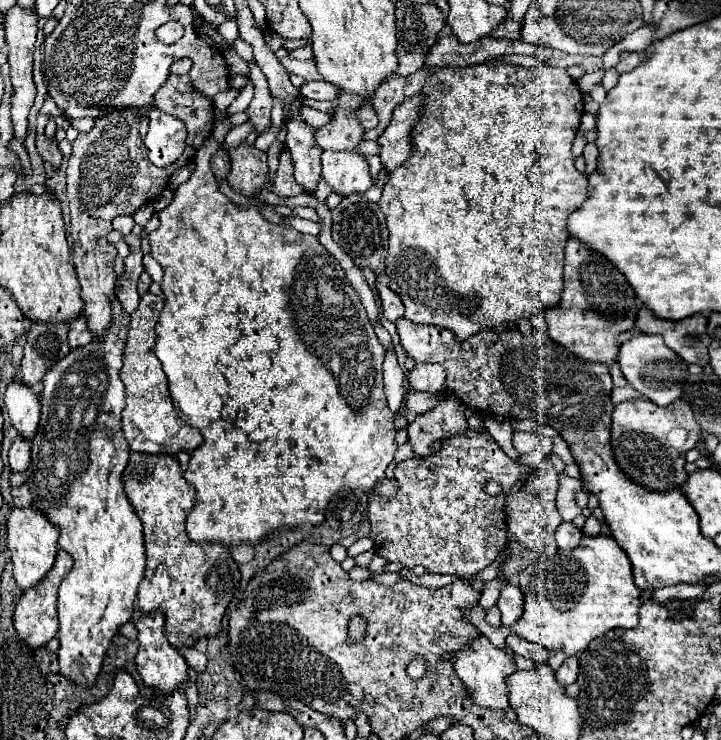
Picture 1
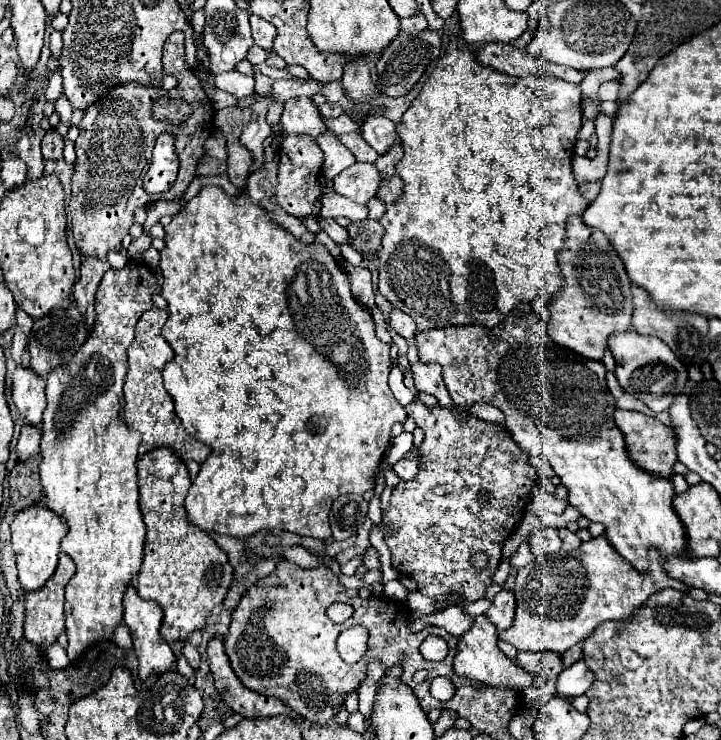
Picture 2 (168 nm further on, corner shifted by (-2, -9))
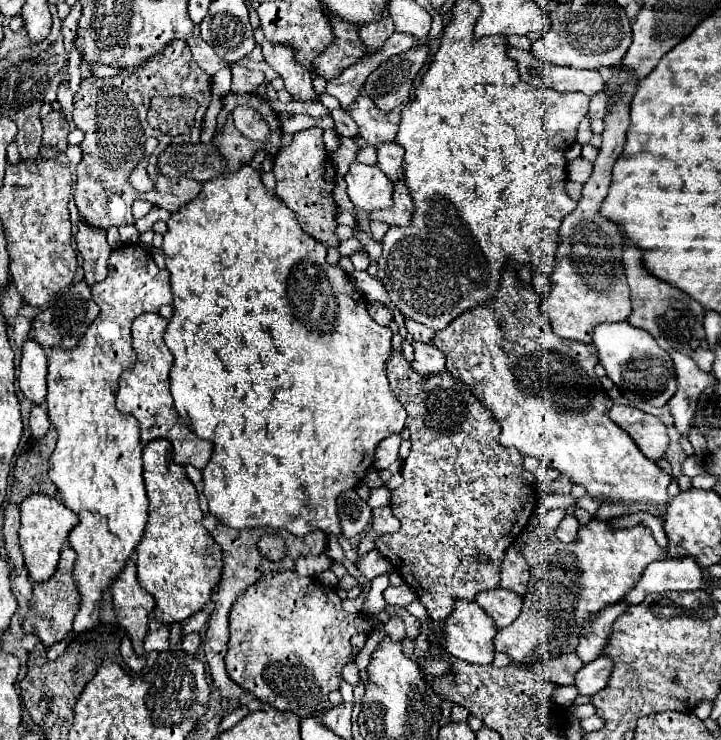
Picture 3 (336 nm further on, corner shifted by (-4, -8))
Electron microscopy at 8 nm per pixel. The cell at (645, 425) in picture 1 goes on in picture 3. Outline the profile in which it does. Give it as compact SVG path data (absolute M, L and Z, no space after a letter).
M614 406L610 410L610 418L634 438L642 454L650 460L656 462L666 454L668 432L656 416L632 406Z

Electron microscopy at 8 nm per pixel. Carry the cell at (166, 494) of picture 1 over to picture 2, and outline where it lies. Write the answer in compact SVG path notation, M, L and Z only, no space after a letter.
M160 447L142 455L136 465L140 509L146 523L146 545L136 577L136 591L142 599L152 599L162 607L164 619L160 633L166 643L176 643L188 639L192 631L202 629L214 605L224 601L232 583L232 567L214 539L188 523L184 499L192 481L182 459L178 459L170 447Z

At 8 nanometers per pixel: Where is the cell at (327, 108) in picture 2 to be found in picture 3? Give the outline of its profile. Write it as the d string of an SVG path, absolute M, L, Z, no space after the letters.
M334 108L334 110L330 112L330 116L332 116L334 124L336 124L338 134L350 136L350 138L354 138L354 136L358 134L358 126L356 126L356 122L352 120L352 116L348 114L348 110L344 110L344 108Z

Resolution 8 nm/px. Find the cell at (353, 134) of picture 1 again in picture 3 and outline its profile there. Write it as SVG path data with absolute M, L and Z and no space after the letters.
M384 14L384 18L380 22L372 22L372 26L362 26L360 28L360 40L366 46L366 54L374 54L378 50L382 50L384 42L388 40L388 36L394 32L394 22L390 20L390 14Z

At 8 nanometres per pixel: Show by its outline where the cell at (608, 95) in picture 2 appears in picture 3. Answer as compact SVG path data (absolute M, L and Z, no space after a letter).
M600 90L590 98L590 110L588 110L590 118L604 118L606 114L606 92Z

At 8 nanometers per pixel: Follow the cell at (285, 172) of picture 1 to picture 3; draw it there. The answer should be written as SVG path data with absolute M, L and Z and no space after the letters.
M308 128L294 134L290 146L284 152L278 152L274 158L274 176L276 176L276 196L296 214L298 224L312 238L324 242L328 246L328 262L338 264L336 242L340 242L334 234L336 228L336 202L332 198L335 186L336 172L332 162L328 162L328 154L322 142L322 128Z

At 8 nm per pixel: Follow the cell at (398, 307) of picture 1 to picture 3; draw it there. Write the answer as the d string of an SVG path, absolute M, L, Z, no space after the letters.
M406 318L404 322L406 322L406 330L412 334L412 338L414 338L416 342L428 344L428 342L432 340L432 336L434 336L434 330L432 330L432 328L428 328L428 326L424 326L424 324L418 324L418 322L410 320L410 318Z

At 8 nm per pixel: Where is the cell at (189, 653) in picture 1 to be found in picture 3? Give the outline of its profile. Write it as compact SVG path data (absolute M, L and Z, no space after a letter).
M192 632L192 634L186 634L186 636L184 636L184 652L186 652L186 654L196 656L198 646L200 646L200 634L198 634L198 632Z

